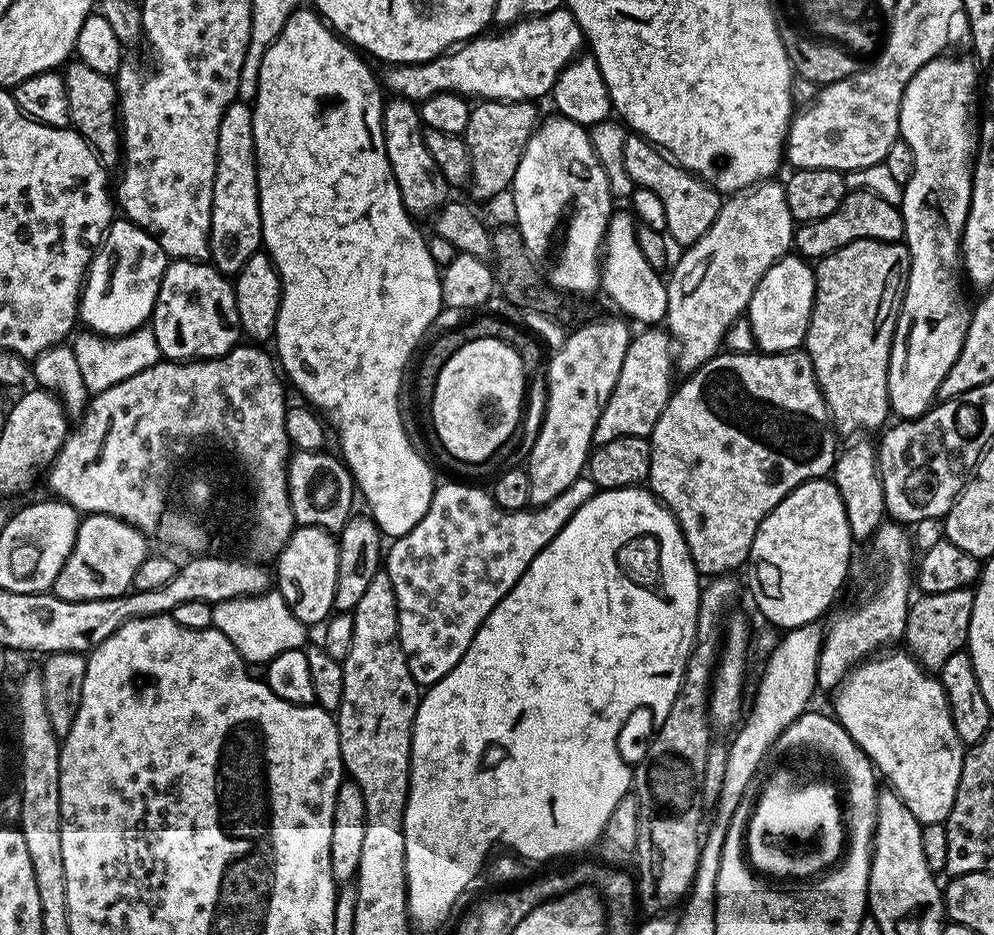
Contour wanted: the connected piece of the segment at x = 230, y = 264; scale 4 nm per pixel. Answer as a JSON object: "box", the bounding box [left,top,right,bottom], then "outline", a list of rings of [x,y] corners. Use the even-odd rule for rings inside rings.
{"box":[210,102,261,274],"outline":[[[234,102],[218,126],[218,154],[212,199],[210,260],[219,272],[238,274],[255,252],[261,251],[260,191],[256,181],[256,147],[252,104]]]}

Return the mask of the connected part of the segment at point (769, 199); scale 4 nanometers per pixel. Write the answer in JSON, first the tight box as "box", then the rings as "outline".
{"box":[666,179,794,374],"outline":[[[775,179],[766,180],[742,192],[731,193],[721,203],[714,226],[710,226],[710,230],[706,230],[706,234],[702,234],[698,242],[687,245],[681,251],[684,253],[678,256],[666,280],[669,294],[666,328],[671,339],[678,345],[674,364],[679,371],[681,368],[684,374],[696,372],[711,356],[721,351],[720,343],[723,342],[724,335],[731,330],[732,323],[747,313],[750,298],[758,282],[762,282],[762,274],[766,274],[766,270],[770,270],[774,262],[789,255],[793,244],[794,221],[790,206],[786,202],[783,183]]]}

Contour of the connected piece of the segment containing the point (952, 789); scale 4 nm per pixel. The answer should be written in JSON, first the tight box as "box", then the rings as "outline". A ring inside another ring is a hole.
{"box":[834,655,966,825],"outline":[[[911,655],[905,656],[888,656],[881,662],[880,668],[864,668],[853,671],[841,683],[838,689],[840,701],[834,709],[835,715],[838,717],[840,725],[850,734],[850,738],[854,738],[856,745],[861,748],[872,760],[873,765],[878,769],[879,775],[889,780],[891,791],[899,796],[900,801],[906,806],[906,810],[910,810],[910,814],[914,814],[914,818],[919,820],[921,825],[944,824],[949,814],[952,813],[952,807],[956,801],[956,795],[960,789],[960,779],[962,778],[962,770],[964,769],[964,757],[966,755],[966,745],[960,739],[958,730],[952,721],[952,711],[948,708],[948,699],[944,693],[944,688],[940,684],[939,679],[935,675],[929,674]]]}

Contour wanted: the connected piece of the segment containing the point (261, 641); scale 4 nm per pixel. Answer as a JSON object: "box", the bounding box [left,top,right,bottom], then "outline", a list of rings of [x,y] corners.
{"box":[215,590,306,665],"outline":[[[264,590],[259,594],[237,596],[236,599],[217,603],[215,609],[220,612],[218,618],[226,621],[230,630],[234,630],[236,640],[243,637],[242,624],[250,623],[251,632],[259,634],[253,641],[251,640],[248,650],[241,654],[241,659],[245,665],[267,665],[268,661],[273,660],[278,654],[291,648],[301,647],[305,643],[303,641],[304,632],[306,632],[305,624],[292,613],[282,594],[277,590],[271,590],[271,592]]]}

